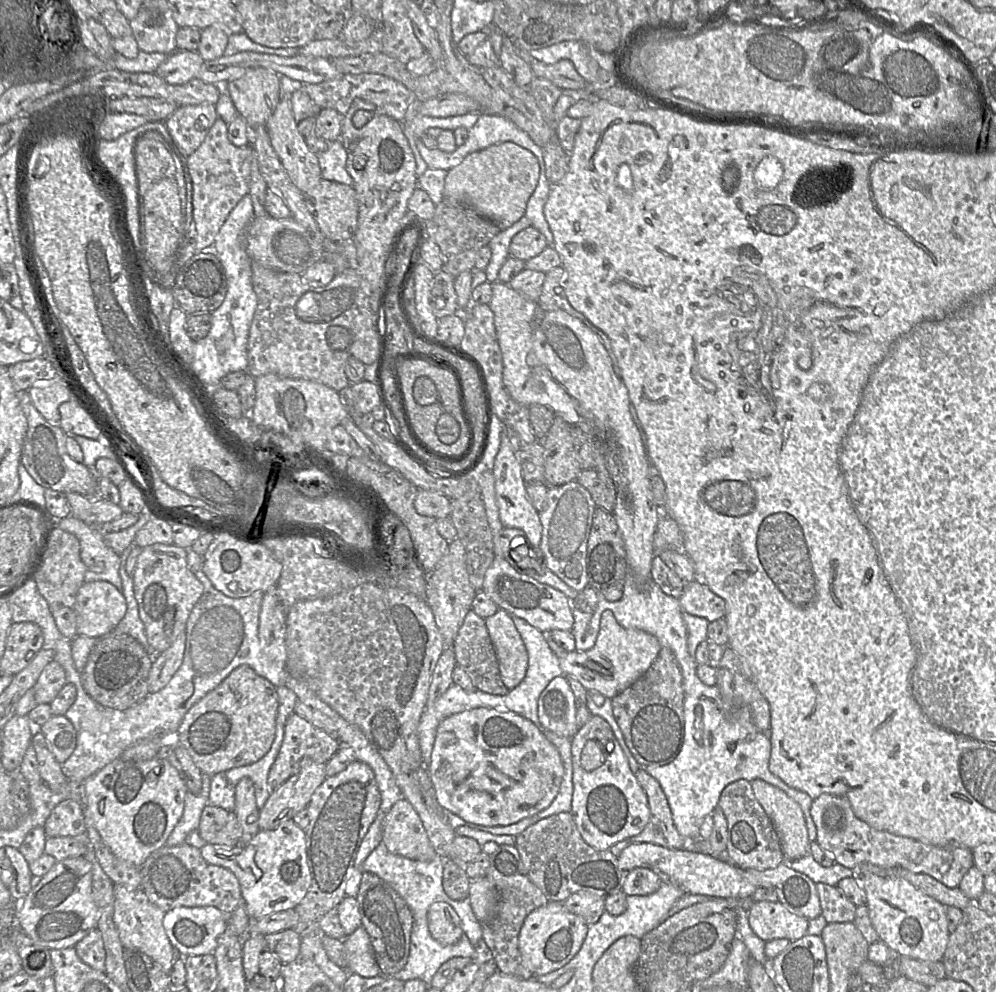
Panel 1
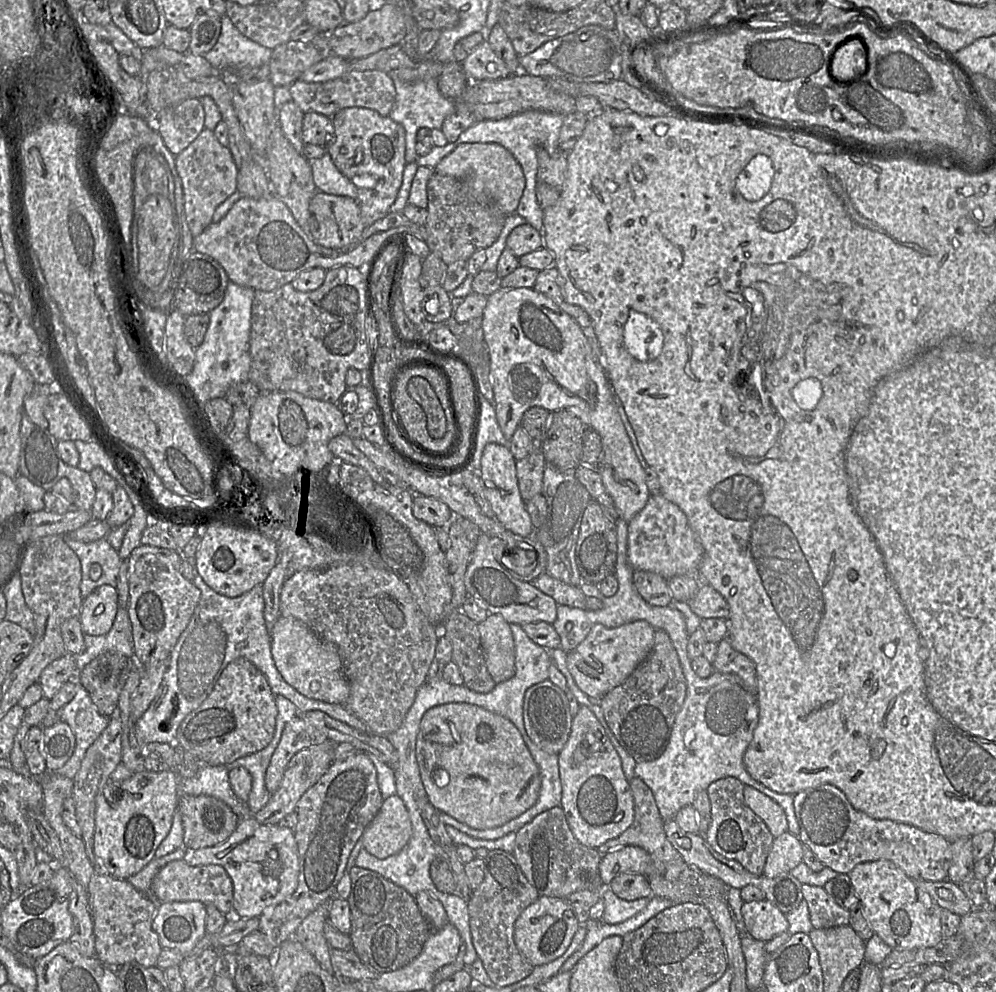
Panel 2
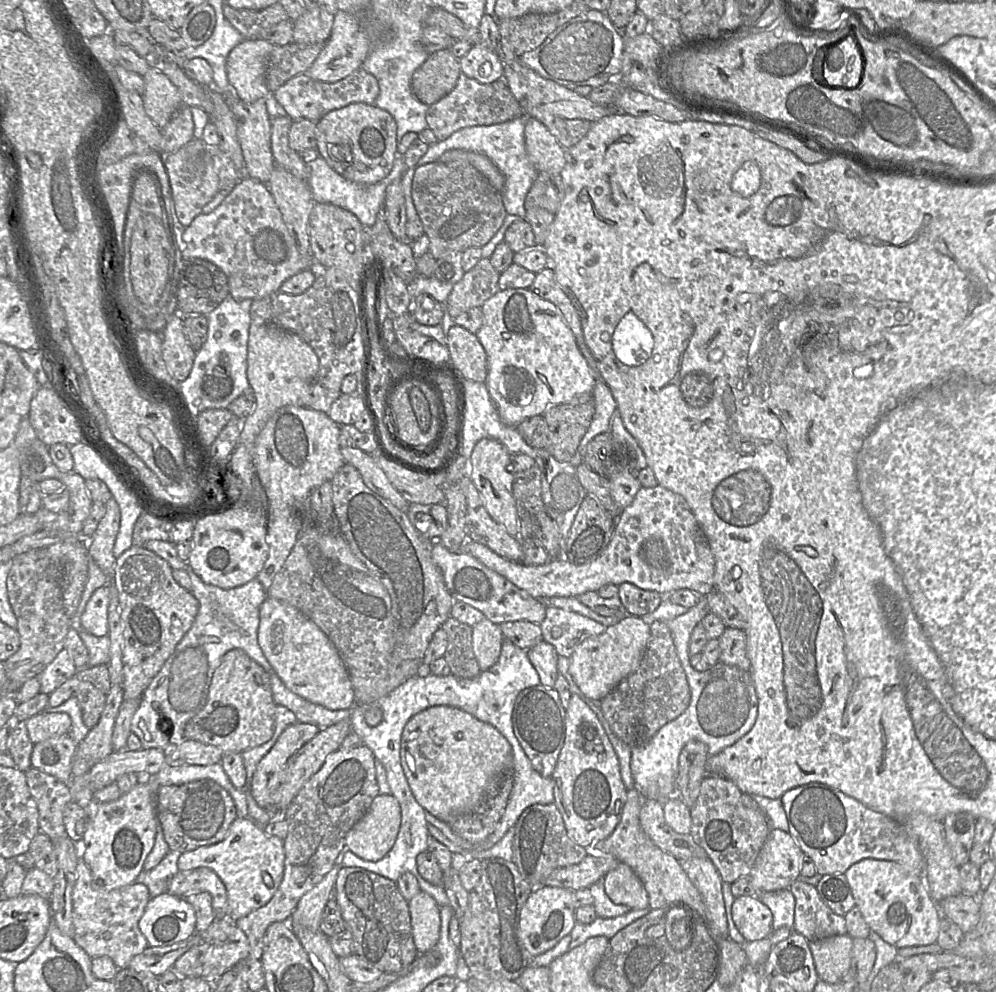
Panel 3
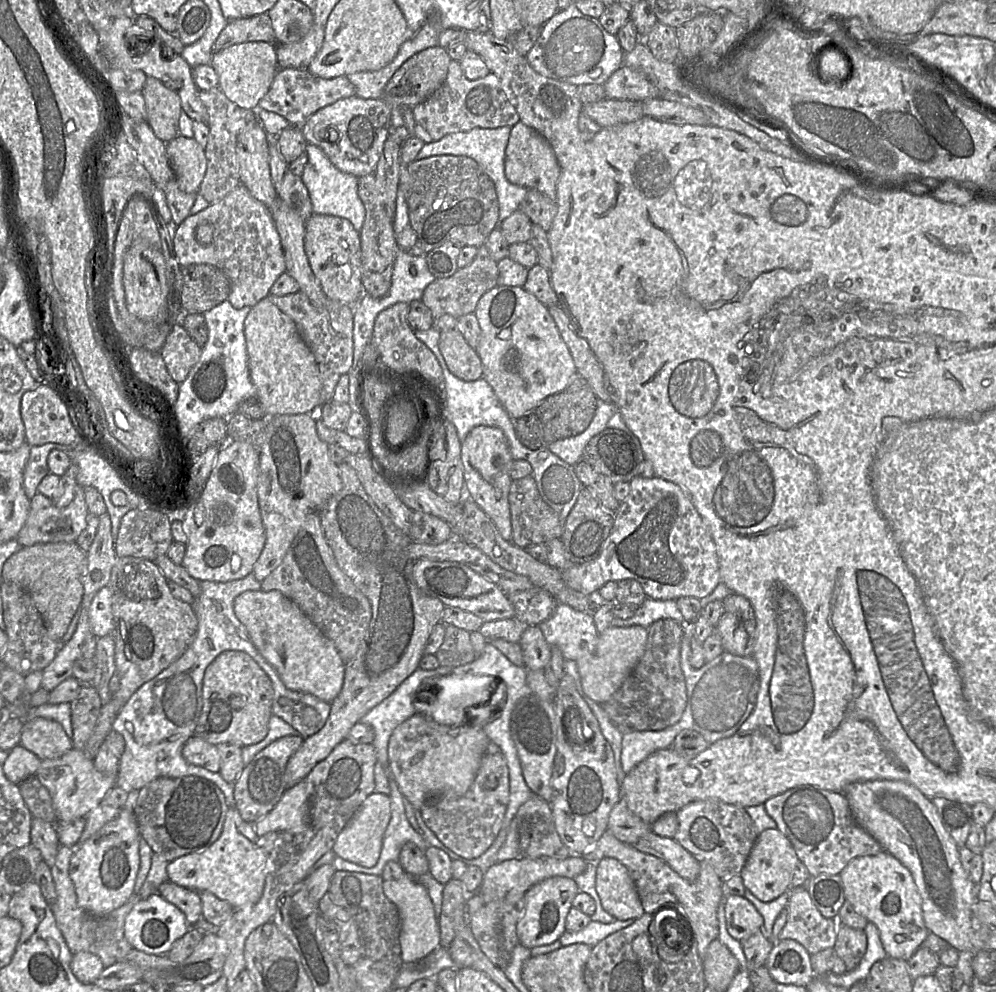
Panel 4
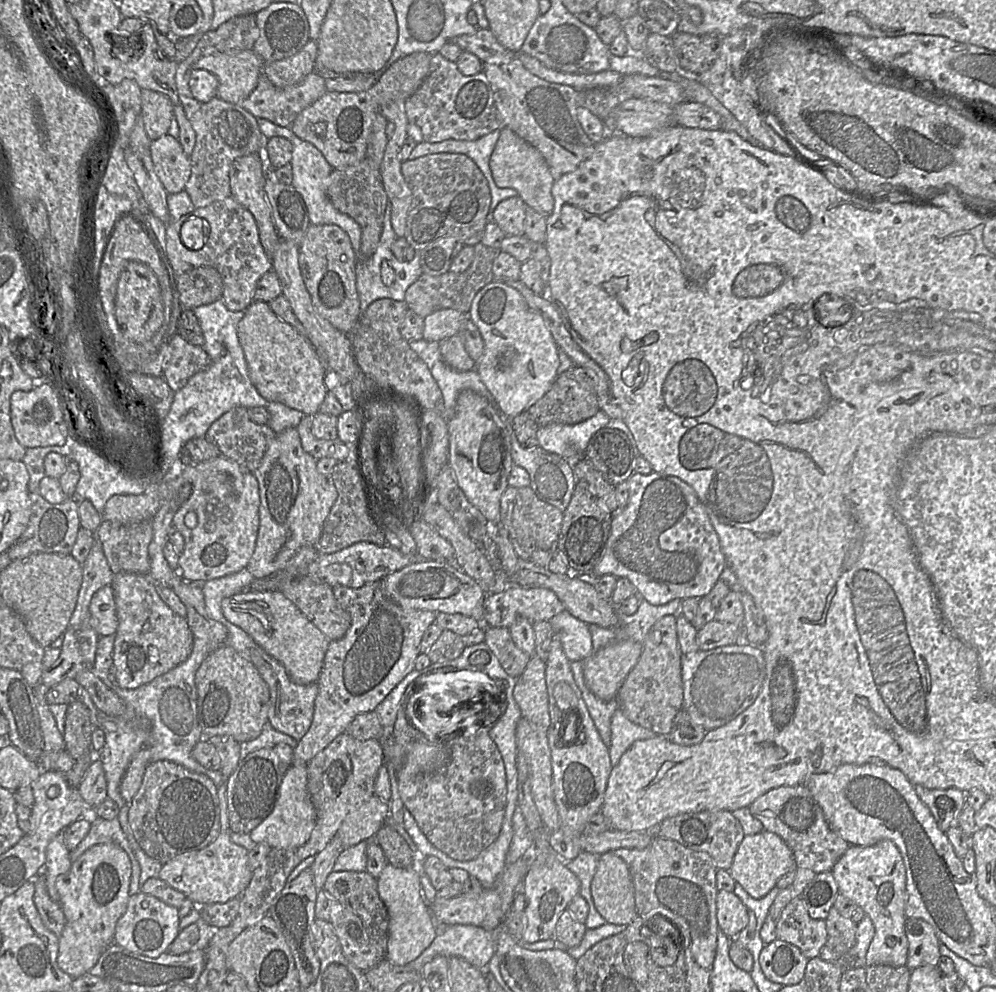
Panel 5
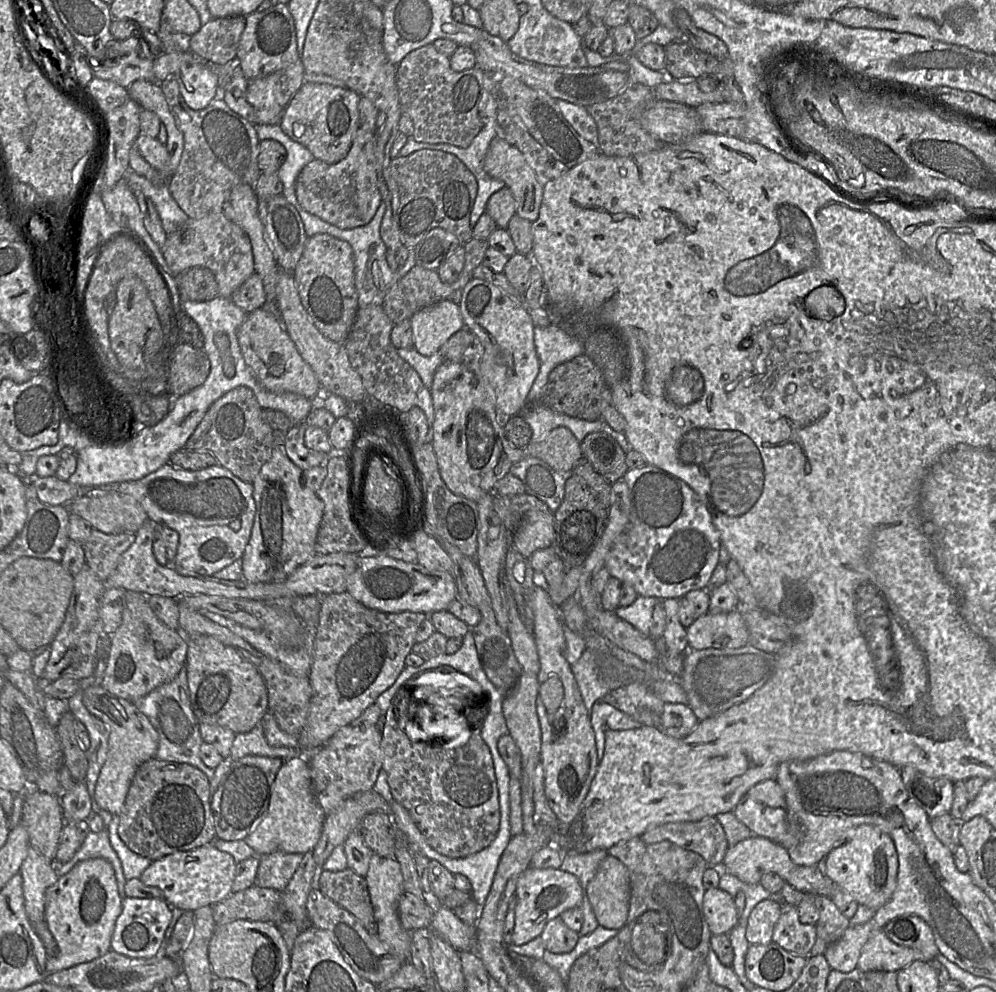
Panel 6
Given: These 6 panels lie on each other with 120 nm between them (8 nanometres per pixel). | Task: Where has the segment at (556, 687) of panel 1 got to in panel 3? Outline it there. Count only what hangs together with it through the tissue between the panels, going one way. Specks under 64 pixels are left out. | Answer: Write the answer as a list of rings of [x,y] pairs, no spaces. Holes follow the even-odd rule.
[[[542,684],[520,692],[514,705],[514,735],[529,758],[532,767],[543,777],[552,777],[565,740],[565,714],[560,696],[553,687]]]

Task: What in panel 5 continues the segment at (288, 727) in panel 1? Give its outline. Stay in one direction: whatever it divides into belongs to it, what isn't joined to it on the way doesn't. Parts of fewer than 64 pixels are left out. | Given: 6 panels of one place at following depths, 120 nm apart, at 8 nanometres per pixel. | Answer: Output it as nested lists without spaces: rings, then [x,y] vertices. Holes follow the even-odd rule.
[[[280,743],[251,752],[240,760],[226,780],[229,826],[233,833],[249,834],[271,813],[285,773],[293,763],[293,752],[291,746]]]

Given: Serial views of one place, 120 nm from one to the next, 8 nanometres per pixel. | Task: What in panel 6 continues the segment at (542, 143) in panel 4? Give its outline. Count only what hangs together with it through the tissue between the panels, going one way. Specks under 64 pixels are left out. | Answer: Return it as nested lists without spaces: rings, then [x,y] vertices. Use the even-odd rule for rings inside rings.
[[[498,136],[494,137],[484,160],[484,170],[490,177],[503,181],[511,189],[516,201],[516,215],[532,223],[538,218],[544,185],[539,183],[534,170],[518,148]]]

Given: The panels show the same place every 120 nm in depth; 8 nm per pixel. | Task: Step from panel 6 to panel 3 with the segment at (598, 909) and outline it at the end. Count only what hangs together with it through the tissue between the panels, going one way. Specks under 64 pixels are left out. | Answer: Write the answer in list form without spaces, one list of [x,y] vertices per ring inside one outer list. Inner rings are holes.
[[[620,862],[617,867],[609,871],[602,880],[606,894],[615,904],[626,905],[630,910],[649,907],[649,896],[643,882],[627,864]]]

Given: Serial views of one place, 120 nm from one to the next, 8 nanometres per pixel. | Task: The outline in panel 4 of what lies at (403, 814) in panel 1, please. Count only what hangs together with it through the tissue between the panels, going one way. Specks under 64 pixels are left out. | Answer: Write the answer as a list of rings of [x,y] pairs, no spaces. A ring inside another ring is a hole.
[[[373,792],[370,794],[351,820],[340,832],[332,848],[337,857],[364,867],[373,867],[379,860],[383,836],[391,819],[391,798],[389,795]]]

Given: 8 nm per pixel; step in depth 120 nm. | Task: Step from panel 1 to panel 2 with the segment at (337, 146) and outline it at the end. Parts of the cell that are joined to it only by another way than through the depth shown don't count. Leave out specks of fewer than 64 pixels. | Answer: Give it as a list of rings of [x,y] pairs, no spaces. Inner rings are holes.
[[[329,153],[310,160],[313,181],[318,191],[357,199],[359,183],[354,184],[335,166]]]

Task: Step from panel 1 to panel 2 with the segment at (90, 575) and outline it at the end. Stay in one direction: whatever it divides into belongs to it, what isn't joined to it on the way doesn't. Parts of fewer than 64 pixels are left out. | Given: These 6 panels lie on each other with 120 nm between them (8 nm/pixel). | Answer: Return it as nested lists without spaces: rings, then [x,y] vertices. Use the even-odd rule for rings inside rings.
[[[53,534],[53,535],[64,535],[65,541],[69,545],[69,547],[77,554],[80,563],[81,563],[81,569],[82,569],[82,580],[80,584],[80,590],[81,590],[81,595],[83,599],[87,597],[89,594],[91,594],[96,588],[100,587],[103,584],[109,584],[111,586],[116,587],[117,582],[118,582],[118,574],[120,571],[120,567],[122,565],[122,559],[119,556],[118,551],[108,542],[106,538],[101,538],[97,541],[93,542],[82,542],[78,541],[75,539],[72,539],[68,534]],[[94,563],[99,563],[102,566],[102,574],[101,577],[97,580],[92,580],[89,576],[89,569],[92,564]]]

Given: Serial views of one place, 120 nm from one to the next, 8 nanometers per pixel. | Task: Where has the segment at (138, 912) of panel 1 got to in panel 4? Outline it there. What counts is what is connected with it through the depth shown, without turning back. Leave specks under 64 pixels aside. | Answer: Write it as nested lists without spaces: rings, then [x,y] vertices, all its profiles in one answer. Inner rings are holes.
[[[61,845],[55,862],[50,867],[56,891],[56,899],[52,905],[52,911],[57,926],[73,954],[90,952],[101,959],[104,967],[109,967],[123,961],[125,956],[132,950],[132,946],[124,937],[124,923],[128,913],[141,898],[138,893],[133,894],[122,906],[102,917],[90,915],[83,910],[77,903],[74,885],[69,877],[70,860],[76,848],[77,846],[68,847]]]

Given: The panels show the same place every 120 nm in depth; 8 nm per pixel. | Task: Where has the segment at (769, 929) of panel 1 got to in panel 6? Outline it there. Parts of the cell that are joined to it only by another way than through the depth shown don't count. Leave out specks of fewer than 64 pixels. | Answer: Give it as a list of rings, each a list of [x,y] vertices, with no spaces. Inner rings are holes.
[[[719,887],[705,891],[703,911],[712,934],[728,934],[739,921],[734,897]]]

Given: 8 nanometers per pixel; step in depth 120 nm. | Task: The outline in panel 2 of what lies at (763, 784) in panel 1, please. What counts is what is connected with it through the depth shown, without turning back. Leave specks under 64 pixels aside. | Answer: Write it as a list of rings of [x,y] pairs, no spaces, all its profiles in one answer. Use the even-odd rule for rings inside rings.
[[[744,786],[744,801],[767,825],[774,837],[788,831],[788,823],[783,808],[773,799],[751,786]]]

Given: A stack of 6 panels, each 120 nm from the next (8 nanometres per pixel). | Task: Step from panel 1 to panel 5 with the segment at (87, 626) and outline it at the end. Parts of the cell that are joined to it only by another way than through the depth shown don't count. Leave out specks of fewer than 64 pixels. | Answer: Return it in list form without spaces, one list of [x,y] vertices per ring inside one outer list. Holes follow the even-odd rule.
[[[111,585],[100,588],[90,603],[92,624],[100,636],[115,635],[118,629],[118,616],[114,591]]]

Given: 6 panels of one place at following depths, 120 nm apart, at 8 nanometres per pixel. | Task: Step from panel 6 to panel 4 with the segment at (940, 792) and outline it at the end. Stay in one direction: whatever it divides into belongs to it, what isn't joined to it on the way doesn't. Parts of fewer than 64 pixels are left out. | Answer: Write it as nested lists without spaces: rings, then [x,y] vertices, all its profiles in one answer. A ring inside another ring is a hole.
[[[940,796],[934,797],[931,802],[935,806],[944,828],[958,848],[966,846],[973,824],[971,806]]]

